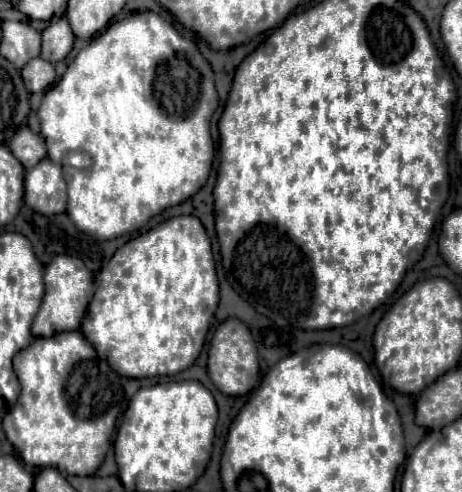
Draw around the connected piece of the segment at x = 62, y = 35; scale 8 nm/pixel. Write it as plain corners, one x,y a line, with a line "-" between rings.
66,17
58,19
42,31
42,57
50,63
62,61
72,51
72,45
74,35

